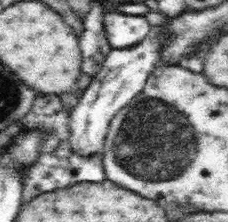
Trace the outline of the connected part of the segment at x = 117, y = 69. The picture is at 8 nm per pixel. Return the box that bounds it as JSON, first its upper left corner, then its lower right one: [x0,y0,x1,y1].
[67,27,160,159]

